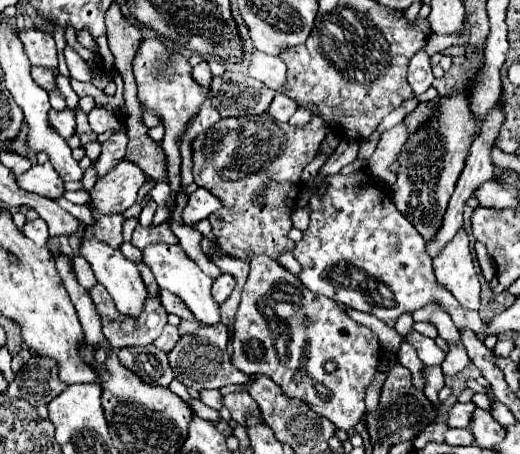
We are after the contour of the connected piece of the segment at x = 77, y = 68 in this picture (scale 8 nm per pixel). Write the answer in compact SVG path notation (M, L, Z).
M69 44L65 46L65 60L67 60L67 66L69 66L69 74L71 78L75 80L81 80L81 82L89 82L91 80L91 68L85 64L85 60L77 54L75 48L71 48Z

